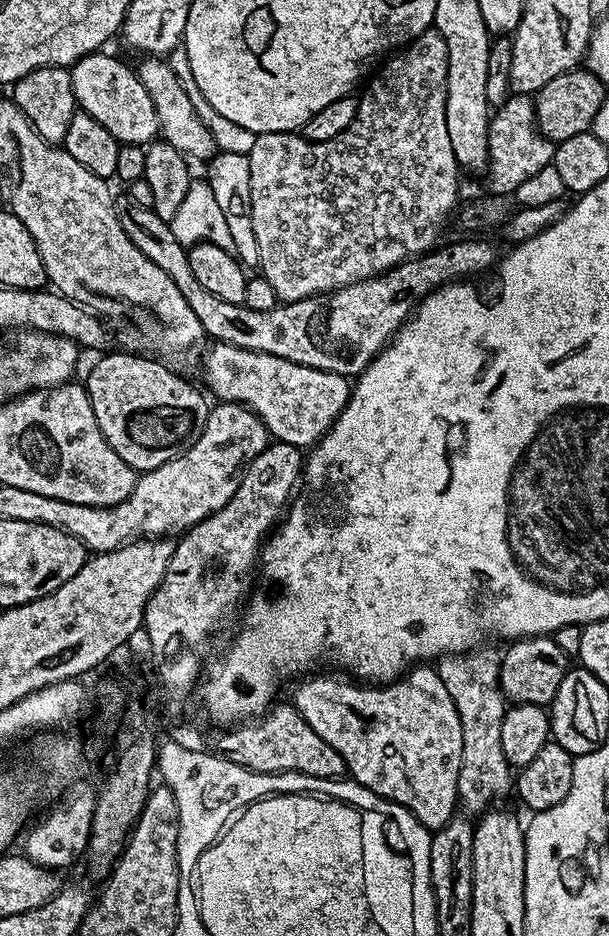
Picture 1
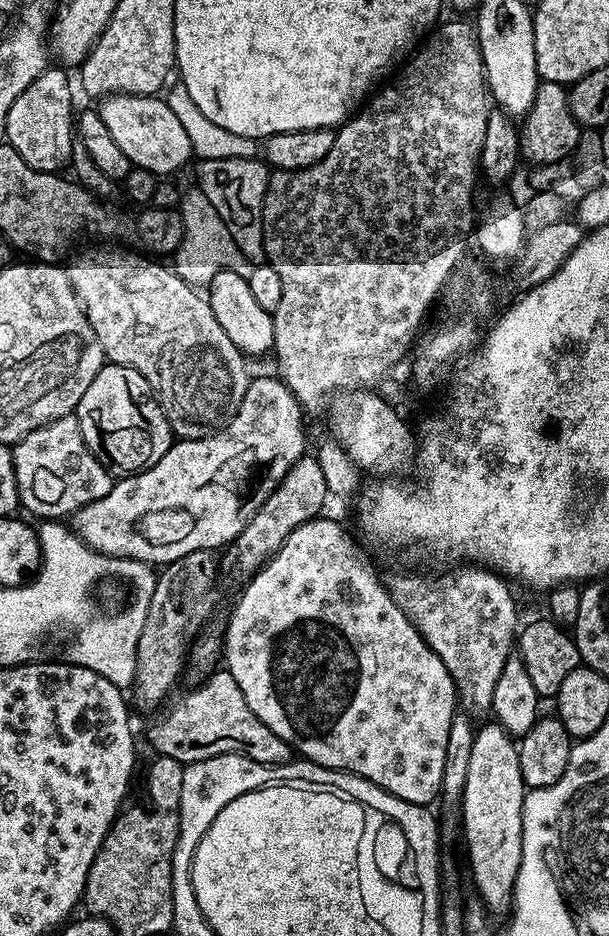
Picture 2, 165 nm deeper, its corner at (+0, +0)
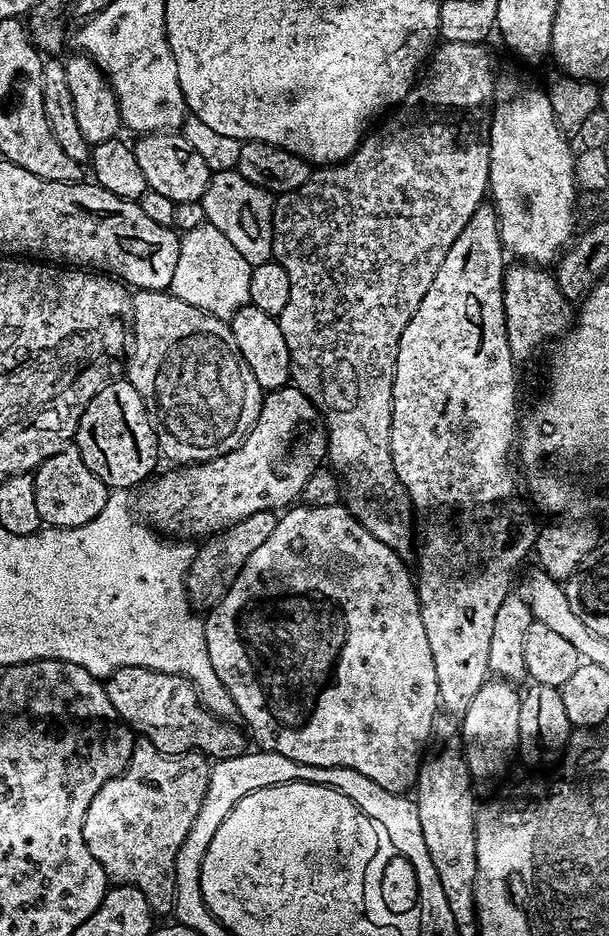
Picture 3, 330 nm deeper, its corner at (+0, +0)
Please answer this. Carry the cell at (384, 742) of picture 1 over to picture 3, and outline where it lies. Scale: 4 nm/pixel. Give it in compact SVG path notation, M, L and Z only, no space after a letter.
M343 503L330 506L292 506L277 519L274 534L250 554L246 566L238 578L226 590L226 594L210 609L204 620L206 650L210 650L210 663L222 678L222 686L230 694L239 719L248 723L247 731L261 749L271 749L299 764L322 766L323 768L349 768L390 790L408 794L416 787L420 760L428 739L432 737L432 724L440 708L438 674L434 674L434 658L430 655L430 641L426 639L426 626L422 626L420 597L416 595L414 576L408 573L405 561L397 552L390 550L386 542L378 542L370 530L357 522Z

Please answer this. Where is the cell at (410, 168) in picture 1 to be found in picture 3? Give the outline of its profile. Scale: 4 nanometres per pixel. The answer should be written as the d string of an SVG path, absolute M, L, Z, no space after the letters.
M474 42L441 43L427 61L422 75L412 85L410 94L406 94L404 101L383 121L385 124L380 129L377 127L369 131L360 145L339 164L317 167L311 178L298 186L298 190L277 195L272 206L272 254L276 263L284 267L286 274L290 274L290 302L286 302L286 310L282 310L278 319L282 338L286 338L286 350L290 354L291 383L302 394L306 394L306 398L310 398L324 420L324 427L328 430L326 460L340 478L344 507L363 528L370 530L370 534L378 538L378 542L386 542L386 546L390 546L390 550L394 550L402 558L407 557L407 552L412 548L414 505L394 470L394 458L390 450L394 370L402 330L406 330L414 310L418 310L422 298L426 298L426 290L430 290L430 282L434 282L434 274L438 274L442 258L446 258L450 246L454 246L454 238L462 234L466 222L470 222L470 214L474 214L474 210L478 210L478 206L486 200L490 170L488 139L498 72L492 69L492 56L484 47L483 43Z

